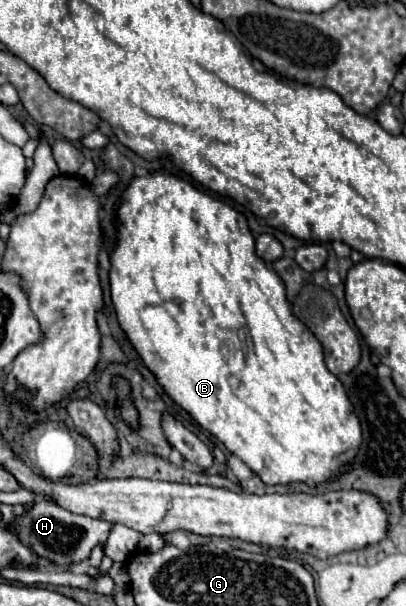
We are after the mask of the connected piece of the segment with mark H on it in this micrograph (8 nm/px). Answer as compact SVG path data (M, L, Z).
M48 501L48 503L30 505L28 511L16 519L16 531L20 535L20 541L24 545L32 547L32 551L38 553L40 557L44 557L60 567L72 567L74 563L88 559L90 551L100 541L106 541L110 523L98 521L98 519L92 519L86 515L74 515L68 509L60 507L58 503Z

